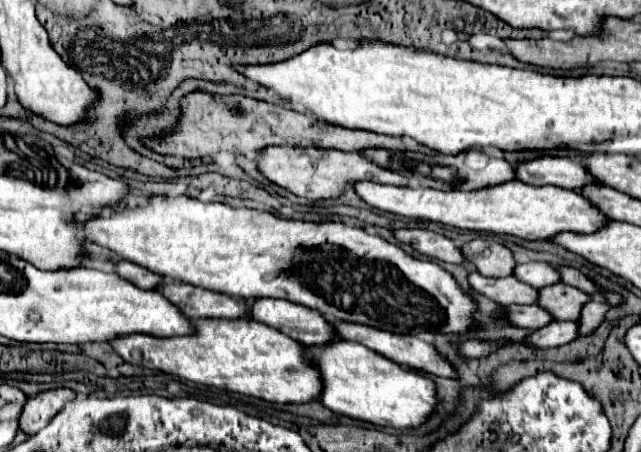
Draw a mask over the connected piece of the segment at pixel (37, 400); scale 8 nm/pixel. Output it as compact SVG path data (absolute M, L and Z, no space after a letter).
M49 389L35 397L29 397L19 419L19 429L25 435L41 431L41 427L47 425L49 419L59 413L71 399L75 399L75 393L71 389Z

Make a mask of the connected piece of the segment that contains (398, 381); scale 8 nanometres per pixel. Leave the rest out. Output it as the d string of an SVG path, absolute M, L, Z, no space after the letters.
M339 339L339 343L333 343L331 347L315 347L315 351L319 351L319 367L323 367L321 403L335 413L381 427L415 429L423 425L439 405L435 381L377 355L365 345Z

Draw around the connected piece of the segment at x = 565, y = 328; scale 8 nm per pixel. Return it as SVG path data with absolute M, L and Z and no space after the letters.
M555 321L555 323L551 323L551 327L537 329L527 341L539 349L545 349L545 347L559 347L559 345L571 343L577 337L579 337L579 323Z

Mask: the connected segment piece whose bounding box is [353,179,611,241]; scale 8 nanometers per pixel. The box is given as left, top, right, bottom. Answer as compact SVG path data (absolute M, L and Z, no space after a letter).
M517 179L511 183L503 183L503 187L489 187L483 191L437 191L423 187L413 189L413 187L379 185L371 181L355 183L353 189L371 207L387 213L419 221L435 221L465 231L515 235L527 241L547 241L563 231L587 235L599 231L611 221L579 191L569 191L559 187L531 187Z

